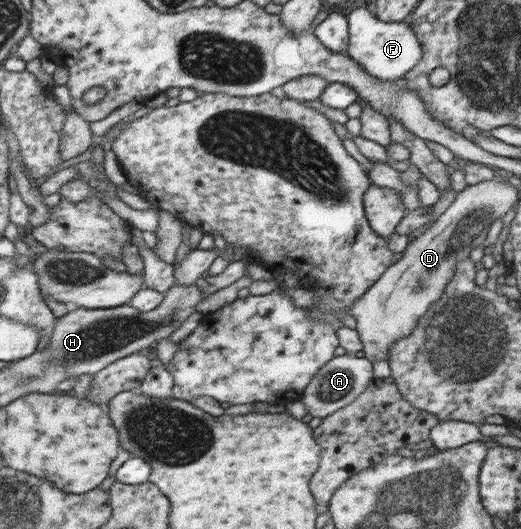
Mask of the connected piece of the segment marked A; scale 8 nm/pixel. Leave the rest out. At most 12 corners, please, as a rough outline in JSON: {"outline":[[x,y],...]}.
{"outline":[[354,354],[328,360],[300,400],[324,419],[351,404],[373,378]]}

